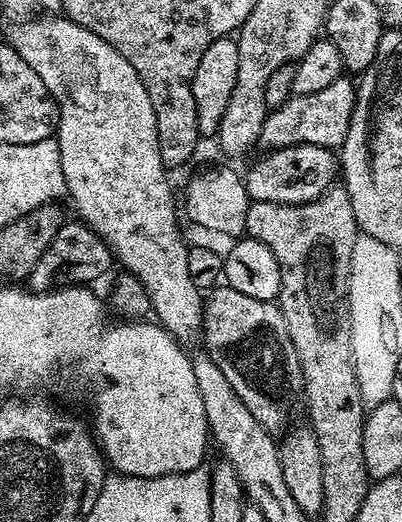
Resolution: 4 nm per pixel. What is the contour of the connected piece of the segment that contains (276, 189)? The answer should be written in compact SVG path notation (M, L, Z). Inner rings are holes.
M291 145L285 149L273 149L265 152L261 161L256 161L243 174L243 183L252 201L265 201L279 205L304 205L307 201L317 201L322 194L333 188L338 177L338 157L333 150L321 145Z

